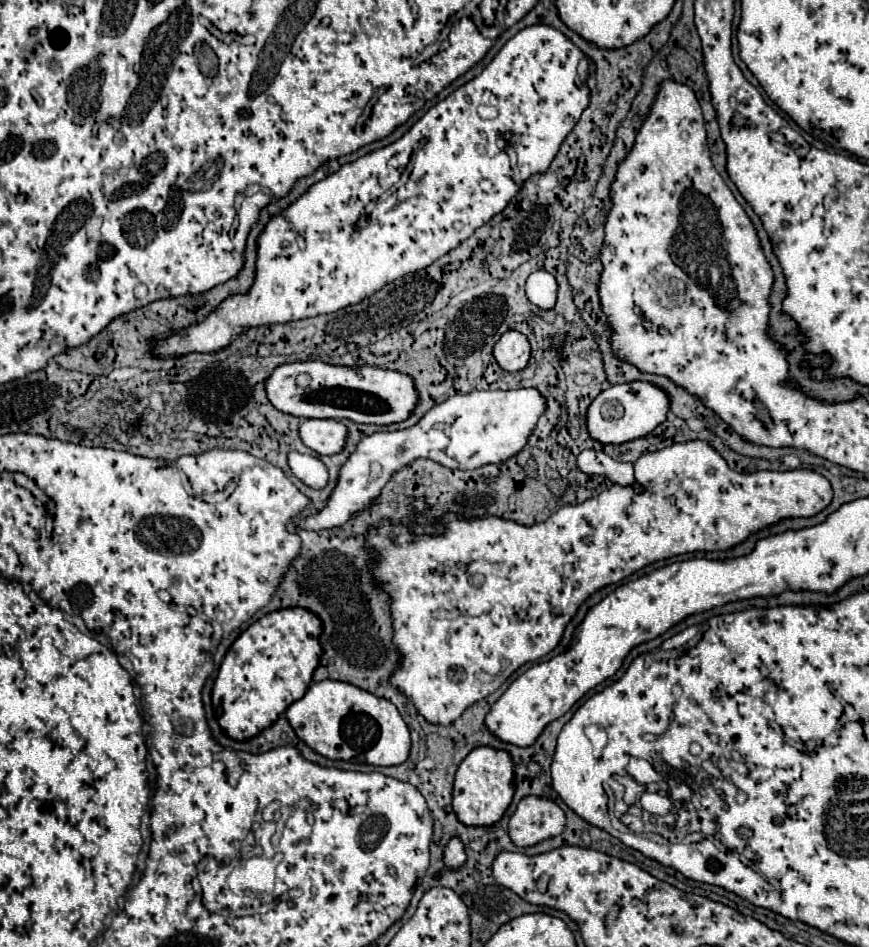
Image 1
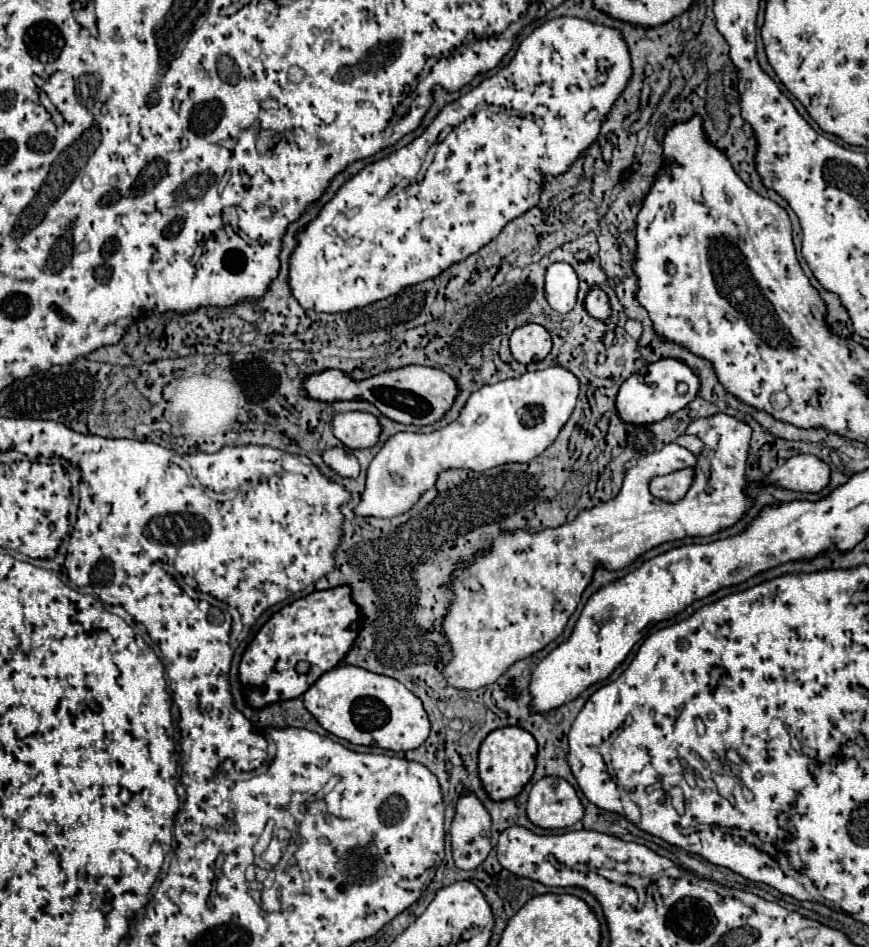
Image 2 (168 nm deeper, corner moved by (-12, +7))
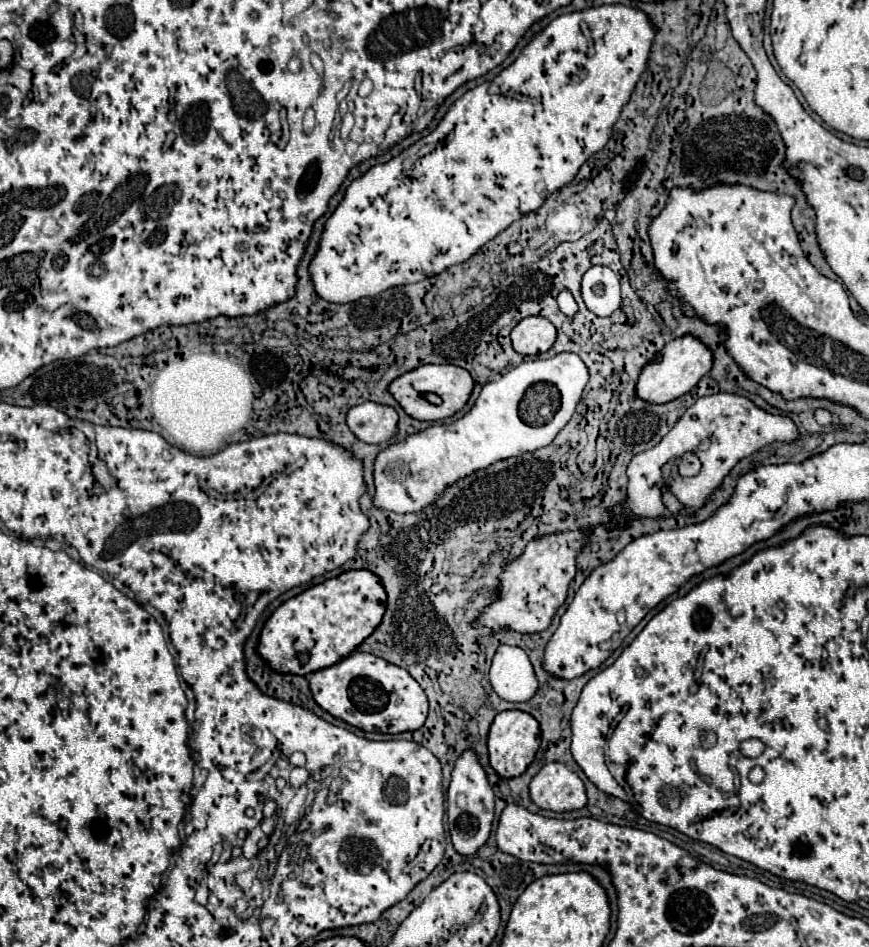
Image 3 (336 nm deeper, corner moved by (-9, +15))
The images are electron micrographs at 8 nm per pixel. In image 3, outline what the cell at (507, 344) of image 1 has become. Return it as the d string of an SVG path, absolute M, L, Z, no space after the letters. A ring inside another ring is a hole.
M525 317L511 331L513 349L523 355L539 355L551 349L557 339L557 329L545 317Z

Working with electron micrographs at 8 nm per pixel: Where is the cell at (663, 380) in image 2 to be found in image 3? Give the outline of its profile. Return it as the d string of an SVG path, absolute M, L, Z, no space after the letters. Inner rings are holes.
M683 335L669 341L641 371L637 381L637 397L649 403L667 403L689 393L697 381L713 367L713 351L697 337Z

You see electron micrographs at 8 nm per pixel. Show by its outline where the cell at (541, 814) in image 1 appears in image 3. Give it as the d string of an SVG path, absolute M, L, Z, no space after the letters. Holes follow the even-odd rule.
M545 763L541 771L531 779L531 799L541 809L549 811L573 811L587 803L585 785L577 773L567 769L563 763Z

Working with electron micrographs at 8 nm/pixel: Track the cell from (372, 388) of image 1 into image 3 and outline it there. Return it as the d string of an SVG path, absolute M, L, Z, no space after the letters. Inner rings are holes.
M423 365L423 367L417 367L405 375L401 375L399 379L395 379L389 387L389 391L393 393L393 397L401 403L401 407L405 409L407 415L419 419L419 421L441 421L441 419L447 419L447 417L453 417L457 411L461 411L471 393L473 393L473 377L471 373L467 373L467 369L463 367L455 367L455 365ZM429 393L435 393L443 399L441 405L433 405L429 403L427 395Z

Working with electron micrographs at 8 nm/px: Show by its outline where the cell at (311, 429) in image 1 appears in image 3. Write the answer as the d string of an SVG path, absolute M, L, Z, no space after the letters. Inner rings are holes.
M361 403L347 413L349 429L365 443L387 443L397 435L399 415L393 407L379 403Z

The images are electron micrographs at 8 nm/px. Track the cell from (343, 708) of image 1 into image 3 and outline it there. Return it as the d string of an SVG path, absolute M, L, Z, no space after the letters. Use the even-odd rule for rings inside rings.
M355 651L331 667L311 673L309 685L321 709L361 731L415 731L427 719L427 695L419 683L403 667L379 659L373 653Z

